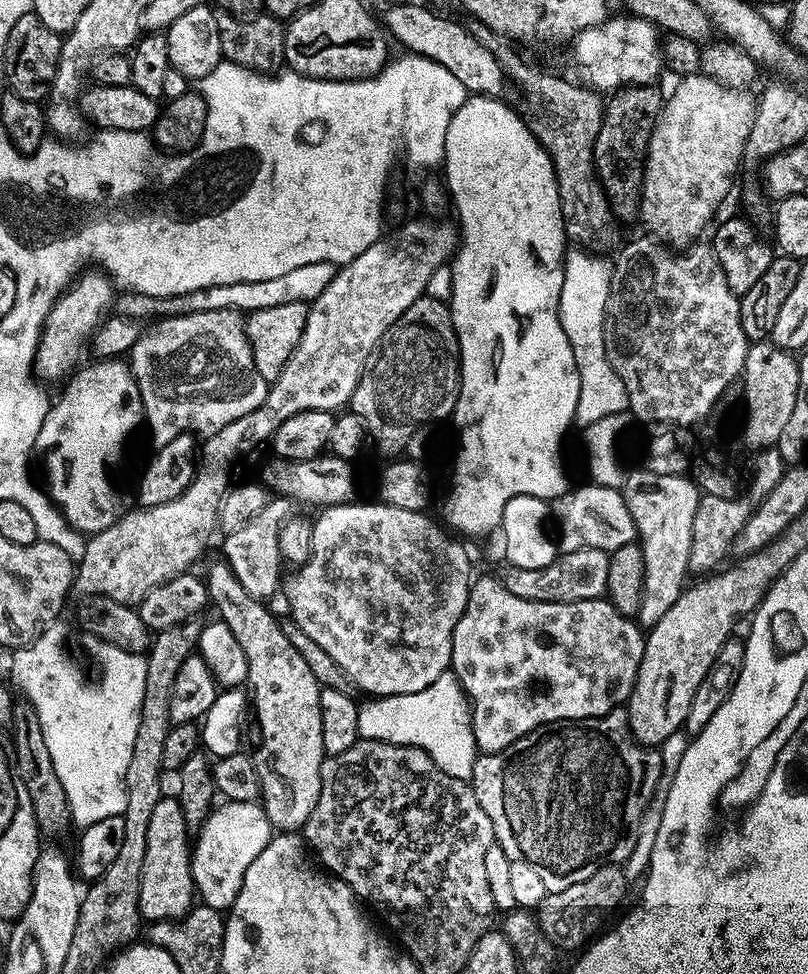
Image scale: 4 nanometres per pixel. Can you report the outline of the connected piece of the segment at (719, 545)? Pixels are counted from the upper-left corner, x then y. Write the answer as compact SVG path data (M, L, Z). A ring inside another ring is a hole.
M779 447L766 448L759 453L756 460L756 473L752 476L752 485L747 485L745 498L716 498L707 495L701 495L698 502L698 510L694 510L694 530L690 538L690 562L688 571L692 574L712 574L725 563L724 559L728 556L728 551L733 551L736 535L744 528L752 513L755 512L757 504L767 496L774 486L784 476L786 471L786 462L780 457ZM720 564L720 565L719 565ZM700 572L700 573L696 573Z

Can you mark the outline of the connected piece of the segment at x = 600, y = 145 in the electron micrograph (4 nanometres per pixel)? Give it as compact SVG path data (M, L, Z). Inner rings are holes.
M655 83L632 84L628 88L617 88L607 97L604 105L602 126L598 130L598 138L594 142L595 177L599 180L600 188L608 199L609 208L617 221L635 221L640 214L640 195L644 181L644 159L648 153L648 143L656 129L656 119L664 107L665 93L656 89Z

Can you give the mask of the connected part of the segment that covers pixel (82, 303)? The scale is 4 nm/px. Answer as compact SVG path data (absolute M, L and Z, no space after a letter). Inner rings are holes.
M88 270L77 275L76 279L54 302L44 320L36 351L35 375L44 382L60 379L63 381L65 378L71 377L81 367L82 361L85 359L85 357L83 358L84 352L86 356L86 345L96 335L96 329L104 323L113 304L114 285L103 272Z

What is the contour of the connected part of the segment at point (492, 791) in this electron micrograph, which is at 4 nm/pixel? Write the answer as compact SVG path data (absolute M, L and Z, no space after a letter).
M623 707L610 710L604 716L595 716L592 720L560 720L556 724L543 724L530 734L518 738L510 746L506 746L501 752L486 752L477 755L476 765L472 771L471 785L482 810L486 810L486 818L492 823L492 835L495 843L502 846L504 853L511 860L525 860L530 866L538 868L538 878L542 878L549 892L566 890L566 886L574 886L574 882L586 882L590 874L594 874L599 868L605 868L607 864L623 865L626 858L630 858L630 850L634 850L640 823L644 817L645 808L649 807L652 791L662 781L664 767L660 761L659 751L648 746L637 744L628 725L628 713Z

